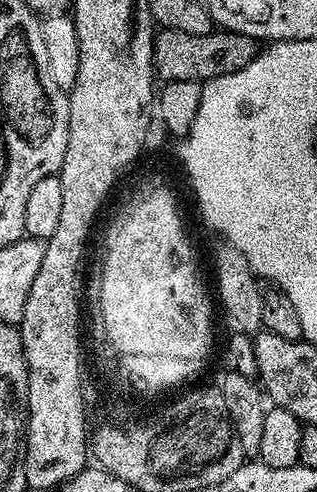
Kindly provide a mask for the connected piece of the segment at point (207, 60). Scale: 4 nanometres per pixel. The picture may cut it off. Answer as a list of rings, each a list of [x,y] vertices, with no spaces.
[[[160,29],[152,43],[152,68],[161,82],[199,81],[206,83],[218,75],[230,75],[256,58],[258,41],[241,33],[213,31],[206,35],[186,35],[186,31]]]

